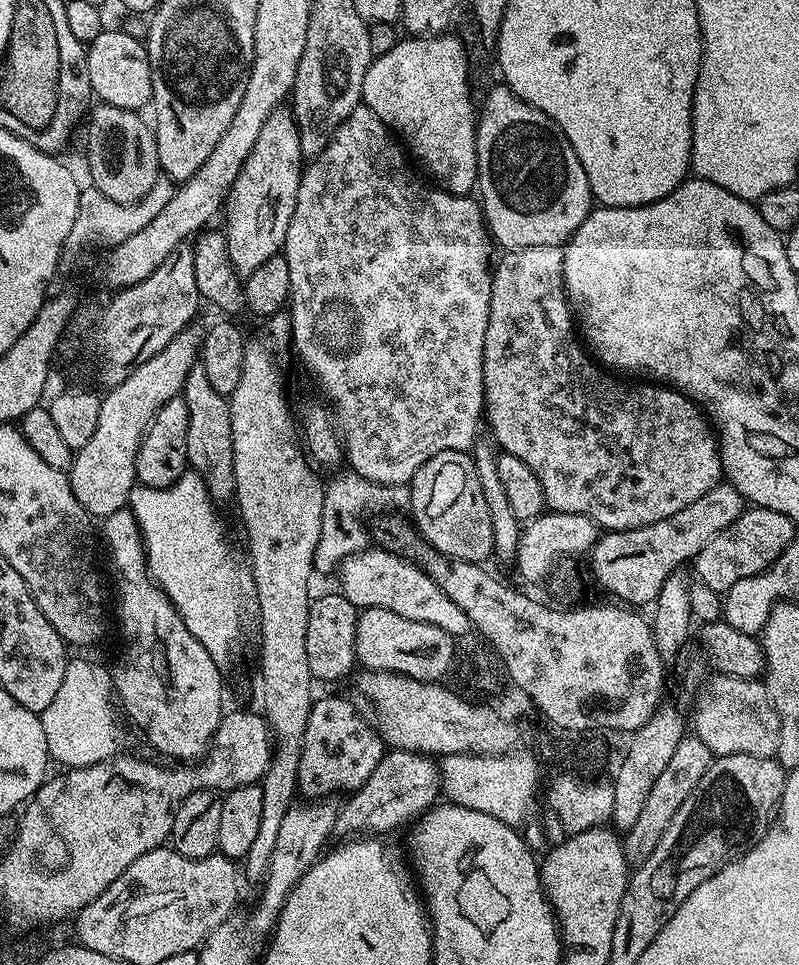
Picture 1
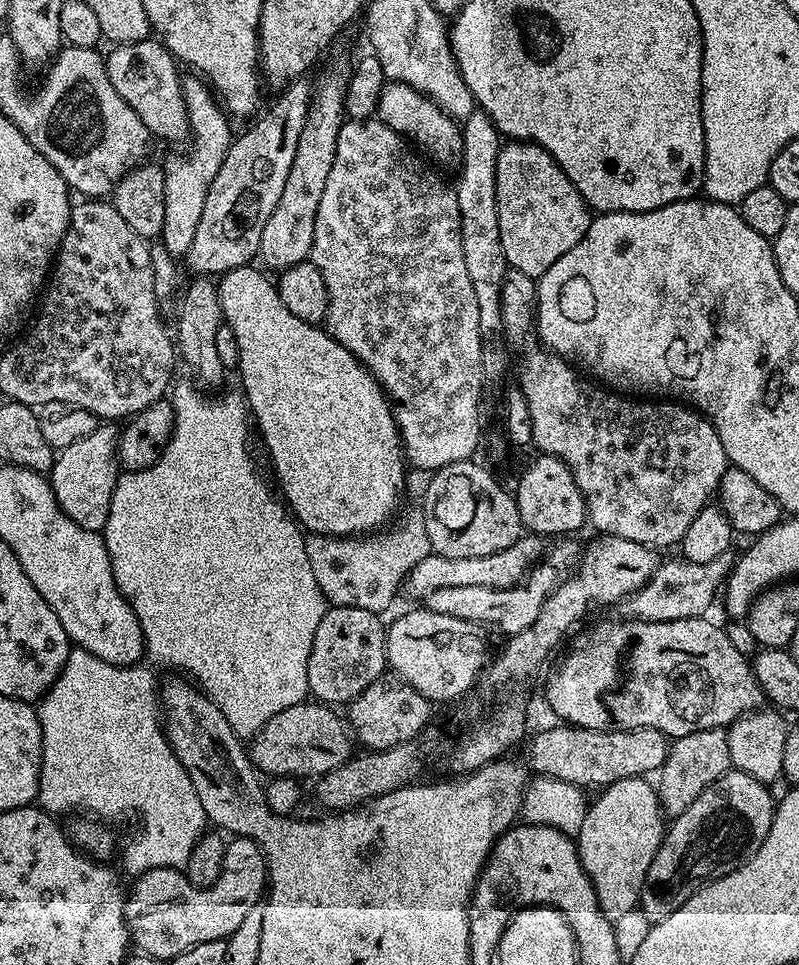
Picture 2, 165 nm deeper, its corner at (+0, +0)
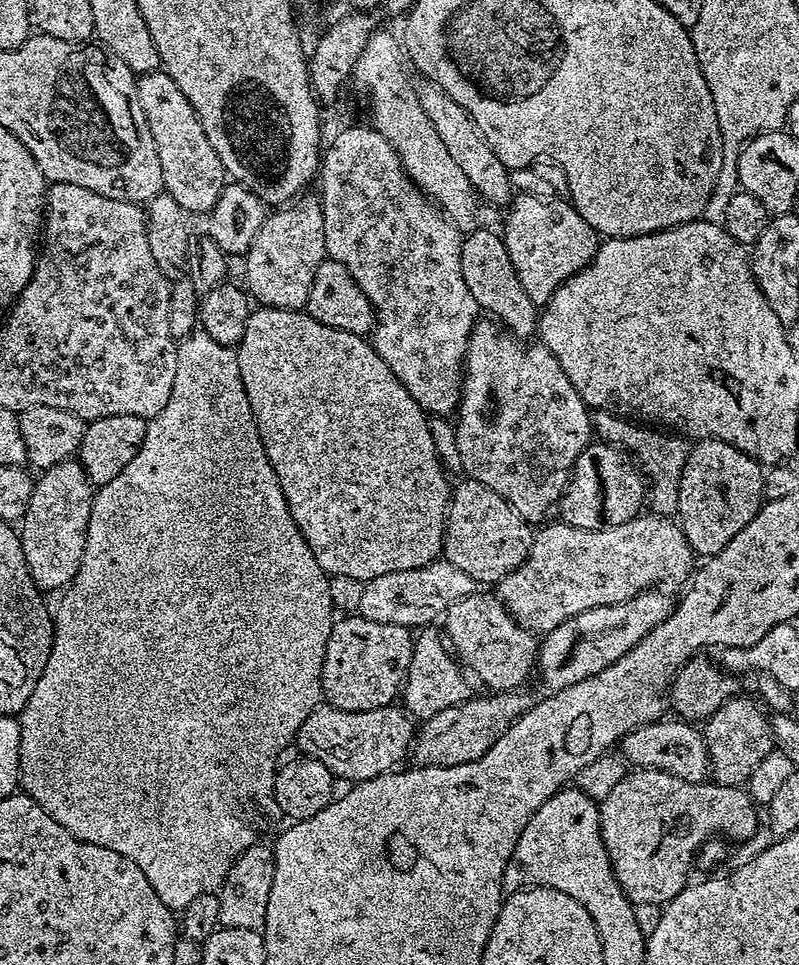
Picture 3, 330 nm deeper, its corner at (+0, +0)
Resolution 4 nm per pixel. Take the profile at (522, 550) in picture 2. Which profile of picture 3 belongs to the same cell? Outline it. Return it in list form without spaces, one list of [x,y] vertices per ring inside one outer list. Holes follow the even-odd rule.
[[[437,558],[421,568],[394,570],[394,574],[382,574],[367,581],[358,612],[370,618],[370,622],[386,622],[409,630],[419,630],[439,621],[448,608],[454,606],[454,602],[472,595],[477,588],[477,582],[470,578],[470,574],[458,570],[458,566],[448,560]]]

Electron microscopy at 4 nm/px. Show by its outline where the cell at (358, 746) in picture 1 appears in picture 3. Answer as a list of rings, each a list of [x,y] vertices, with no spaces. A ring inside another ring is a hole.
[[[432,626],[419,629],[412,649],[408,681],[404,683],[403,707],[416,718],[427,718],[450,706],[458,706],[469,699],[474,692],[474,689],[468,685],[469,677],[459,659],[446,643],[445,637],[439,631],[436,633],[434,629],[435,627]]]

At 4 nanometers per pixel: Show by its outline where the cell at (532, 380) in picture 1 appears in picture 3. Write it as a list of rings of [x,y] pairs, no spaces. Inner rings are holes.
[[[603,410],[595,413],[594,432],[601,441],[625,453],[633,452],[633,454],[628,454],[634,457],[635,463],[639,465],[646,477],[646,500],[650,508],[652,504],[651,511],[658,516],[675,517],[678,506],[678,486],[682,482],[682,470],[686,466],[689,441],[683,435],[673,434],[671,431],[661,430],[656,426],[645,426],[643,423],[633,422],[616,412]]]

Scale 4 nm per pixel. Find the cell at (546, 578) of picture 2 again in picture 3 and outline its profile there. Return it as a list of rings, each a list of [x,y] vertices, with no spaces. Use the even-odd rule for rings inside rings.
[[[641,514],[635,516],[630,522],[622,522],[618,526],[607,528],[606,530],[582,530],[581,528],[575,528],[563,522],[552,523],[553,522],[545,523],[543,527],[533,535],[532,549],[528,552],[527,558],[522,562],[522,566],[518,566],[513,572],[506,574],[494,588],[495,595],[499,596],[500,599],[504,601],[504,605],[509,614],[513,616],[527,632],[533,634],[546,634],[550,630],[557,628],[563,620],[574,618],[586,610],[594,610],[598,606],[614,606],[618,602],[626,602],[629,598],[636,596],[640,592],[647,592],[655,589],[657,586],[663,585],[660,584],[663,580],[676,580],[679,576],[684,575],[684,577],[687,577],[694,568],[694,563],[692,564],[692,560],[694,561],[694,553],[690,542],[686,538],[686,534],[682,531],[679,523],[677,523],[675,519],[667,516]]]

